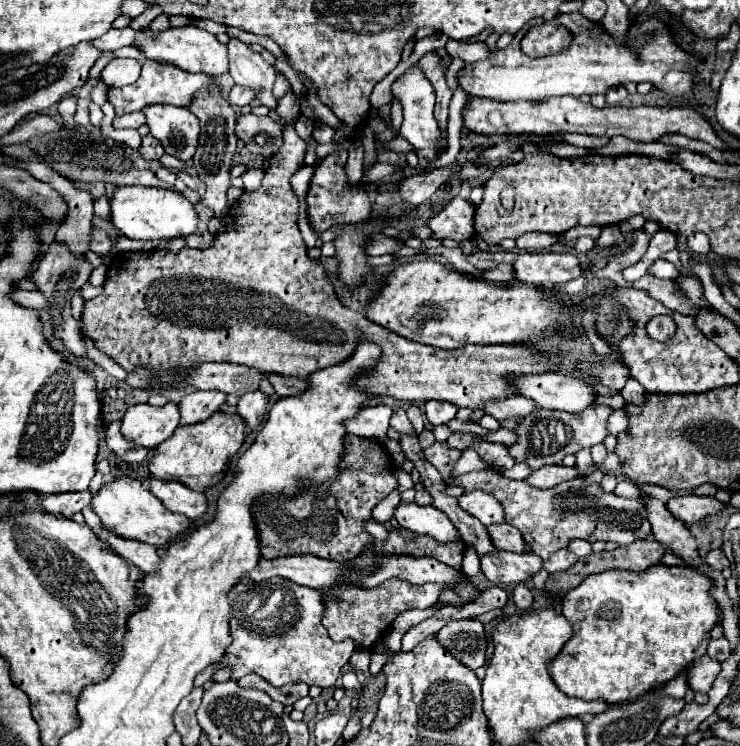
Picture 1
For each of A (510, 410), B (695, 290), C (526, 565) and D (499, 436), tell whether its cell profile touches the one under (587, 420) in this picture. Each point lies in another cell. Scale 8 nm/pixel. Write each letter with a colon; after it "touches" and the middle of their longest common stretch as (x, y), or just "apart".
A: touches (531, 414)
B: apart
C: apart
D: touches (517, 440)

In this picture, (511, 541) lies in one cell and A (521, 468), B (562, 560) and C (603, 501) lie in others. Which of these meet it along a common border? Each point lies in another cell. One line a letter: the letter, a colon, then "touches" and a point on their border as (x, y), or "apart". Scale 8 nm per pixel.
A: apart
B: apart
C: touches (520, 532)

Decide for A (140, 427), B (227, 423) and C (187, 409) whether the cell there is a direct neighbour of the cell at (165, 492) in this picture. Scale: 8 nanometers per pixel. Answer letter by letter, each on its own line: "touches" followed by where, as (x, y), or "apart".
A: apart
B: touches (177, 480)
C: apart

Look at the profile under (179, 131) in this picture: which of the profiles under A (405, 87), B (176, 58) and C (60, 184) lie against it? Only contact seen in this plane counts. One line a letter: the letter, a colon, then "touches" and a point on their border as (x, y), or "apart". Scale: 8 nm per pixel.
A: apart
B: apart
C: apart

